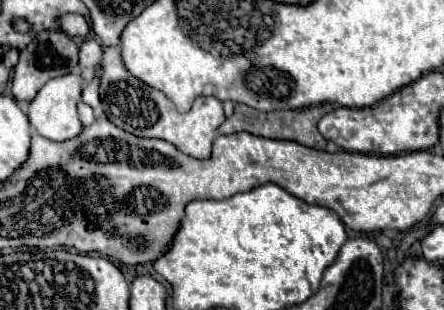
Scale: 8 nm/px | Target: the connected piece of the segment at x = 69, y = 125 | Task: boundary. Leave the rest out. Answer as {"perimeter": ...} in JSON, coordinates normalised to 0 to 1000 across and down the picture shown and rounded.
{"perimeter":[[[155,235],[151,248],[128,248],[124,261],[110,261],[83,300],[79,326],[70,326],[61,345],[61,377],[74,416],[115,455],[155,455],[173,442],[187,416],[178,371],[173,371],[173,332],[182,326],[182,294],[187,294],[187,255],[164,235]]]}

